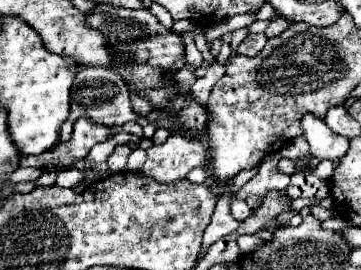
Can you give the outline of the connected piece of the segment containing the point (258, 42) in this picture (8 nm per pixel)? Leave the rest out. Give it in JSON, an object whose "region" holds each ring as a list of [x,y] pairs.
{"region":[[[249,34],[239,46],[237,46],[237,52],[243,54],[243,56],[257,56],[263,46],[265,46],[267,38],[263,34]]]}

